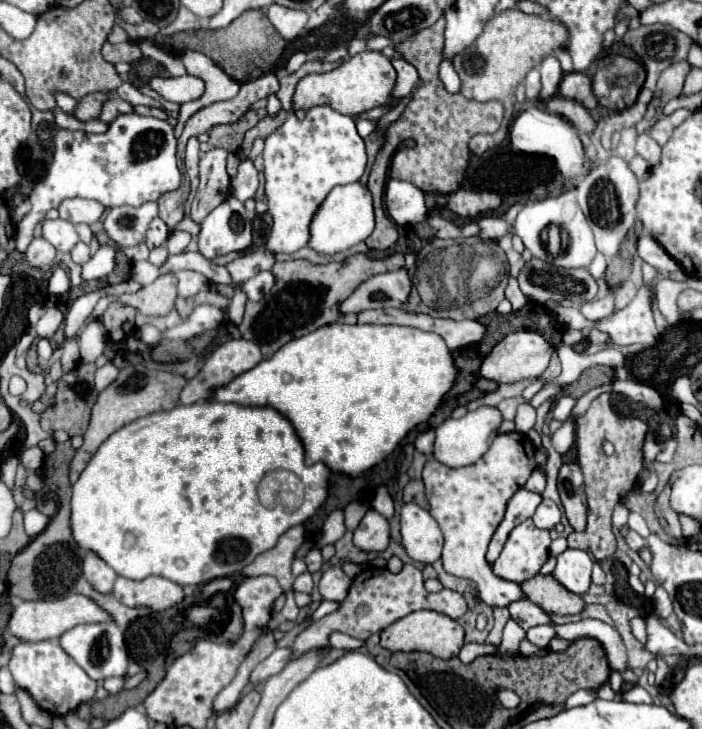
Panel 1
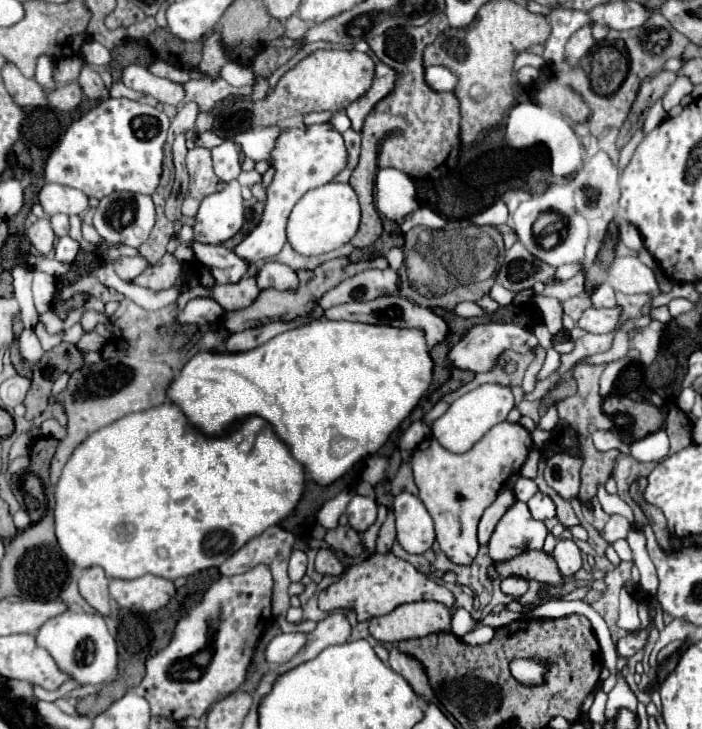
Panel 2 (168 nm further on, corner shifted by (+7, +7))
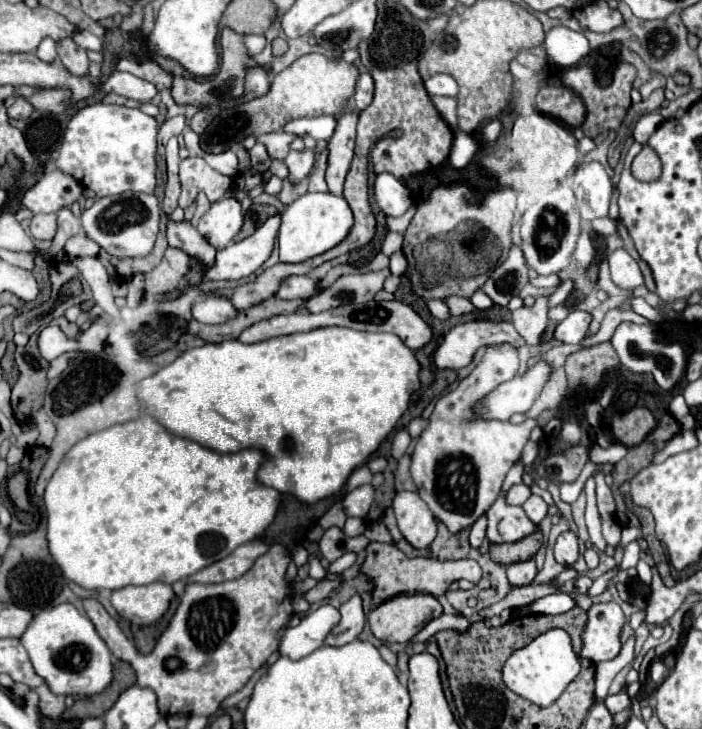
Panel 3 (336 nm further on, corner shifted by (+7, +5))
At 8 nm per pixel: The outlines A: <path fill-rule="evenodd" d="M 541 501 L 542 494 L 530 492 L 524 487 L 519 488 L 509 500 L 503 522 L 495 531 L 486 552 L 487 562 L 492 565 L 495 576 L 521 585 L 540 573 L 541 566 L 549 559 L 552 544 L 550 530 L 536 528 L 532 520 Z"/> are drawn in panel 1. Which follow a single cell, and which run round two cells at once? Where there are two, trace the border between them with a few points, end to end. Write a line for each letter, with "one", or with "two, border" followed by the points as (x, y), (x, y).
A: two, border (531, 519), (528, 518), (521, 521), (508, 534), (500, 553), (492, 562), (492, 565)

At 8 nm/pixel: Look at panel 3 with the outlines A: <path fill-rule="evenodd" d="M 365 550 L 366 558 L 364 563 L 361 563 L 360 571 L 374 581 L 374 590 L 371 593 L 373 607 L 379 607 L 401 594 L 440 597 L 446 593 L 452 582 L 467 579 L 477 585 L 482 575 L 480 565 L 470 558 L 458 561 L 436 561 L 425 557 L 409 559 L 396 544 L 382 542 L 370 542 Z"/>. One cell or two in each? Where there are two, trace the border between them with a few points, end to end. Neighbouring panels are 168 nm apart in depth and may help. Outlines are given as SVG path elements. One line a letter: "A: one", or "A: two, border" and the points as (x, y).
A: one

